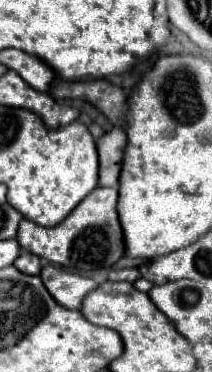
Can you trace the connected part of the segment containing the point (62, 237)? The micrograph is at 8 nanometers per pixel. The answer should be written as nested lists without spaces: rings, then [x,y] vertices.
[[[99,186],[91,194],[87,194],[87,198],[69,214],[69,218],[55,228],[43,228],[23,218],[17,242],[31,254],[67,268],[95,270],[113,266],[123,256],[123,232],[117,220],[117,198],[119,192],[115,188]]]

